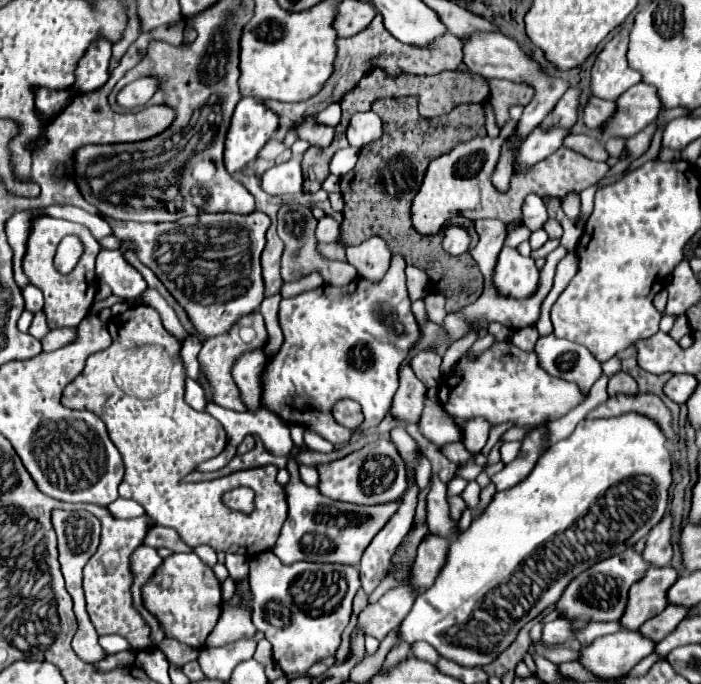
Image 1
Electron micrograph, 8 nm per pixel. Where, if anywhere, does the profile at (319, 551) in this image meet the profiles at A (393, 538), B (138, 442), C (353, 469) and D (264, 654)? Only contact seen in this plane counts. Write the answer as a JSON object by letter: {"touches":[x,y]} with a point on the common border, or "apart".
{"A":{"touches":[379,531]},"B":{"touches":[285,518]},"C":{"touches":[354,503]},"D":"apart"}

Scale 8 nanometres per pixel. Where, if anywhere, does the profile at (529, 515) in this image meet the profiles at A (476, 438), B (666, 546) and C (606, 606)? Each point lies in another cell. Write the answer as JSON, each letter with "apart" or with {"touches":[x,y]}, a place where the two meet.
{"A":"apart","B":{"touches":[656,523]},"C":{"touches":[587,569]}}

